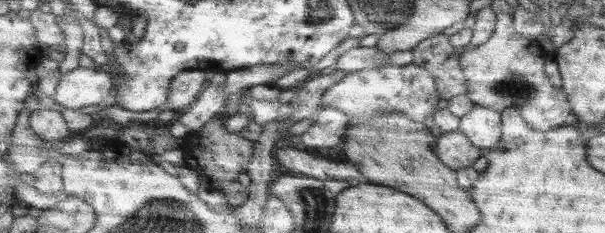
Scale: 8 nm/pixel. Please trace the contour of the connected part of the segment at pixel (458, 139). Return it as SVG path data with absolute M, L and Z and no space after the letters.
M459 130L453 134L441 134L437 142L437 154L443 158L445 166L459 170L465 166L473 166L479 160L481 150L469 140L467 134Z

